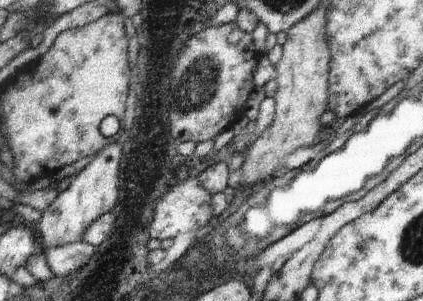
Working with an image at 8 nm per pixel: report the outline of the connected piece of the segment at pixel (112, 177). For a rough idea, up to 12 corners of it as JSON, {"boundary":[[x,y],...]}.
{"boundary":[[122,140],[101,148],[44,210],[47,249],[82,241],[116,206]]}

